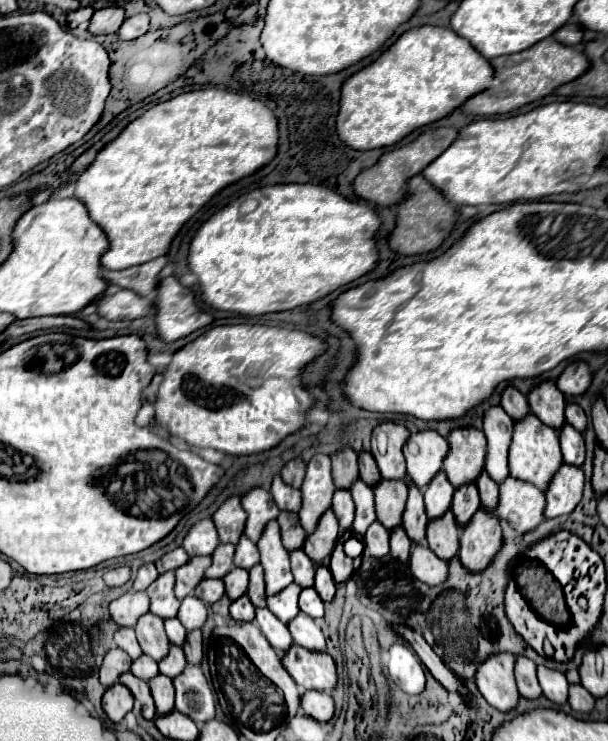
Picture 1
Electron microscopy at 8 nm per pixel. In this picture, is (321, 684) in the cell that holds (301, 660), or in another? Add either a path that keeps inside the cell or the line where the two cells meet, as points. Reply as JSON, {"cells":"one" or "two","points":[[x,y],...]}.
{"cells":"one","points":[[317,668]]}

